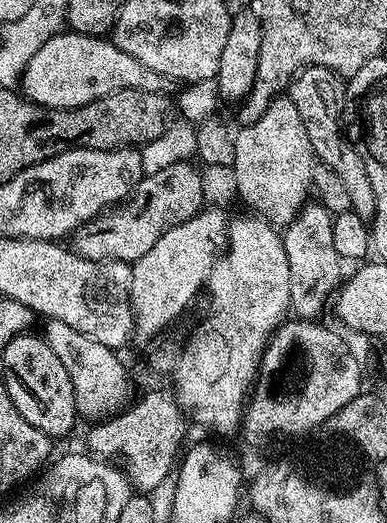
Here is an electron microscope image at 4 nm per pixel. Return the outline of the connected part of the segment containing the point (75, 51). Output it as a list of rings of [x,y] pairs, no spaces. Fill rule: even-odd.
[[[64,31],[58,33],[49,43],[43,44],[29,59],[29,63],[23,71],[21,78],[22,96],[35,105],[40,105],[46,109],[72,109],[73,107],[85,107],[85,103],[93,103],[110,93],[116,93],[122,89],[136,89],[137,91],[153,91],[154,93],[163,93],[168,88],[167,78],[160,75],[157,71],[145,67],[145,63],[137,63],[133,55],[127,55],[117,47],[114,41],[106,36],[94,37],[84,33],[74,31]]]

